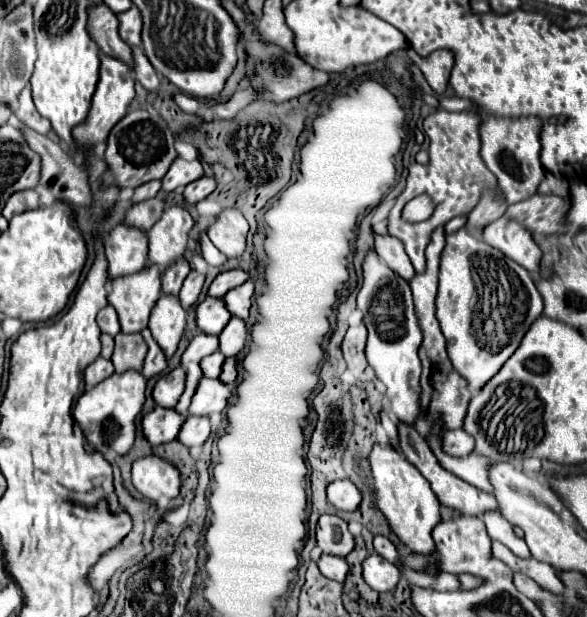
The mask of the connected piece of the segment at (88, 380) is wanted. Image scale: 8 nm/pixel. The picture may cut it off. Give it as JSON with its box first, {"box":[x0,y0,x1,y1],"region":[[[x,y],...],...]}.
{"box":[85,358,113,390],"region":[[[97,358],[93,364],[89,364],[89,368],[85,370],[85,386],[87,390],[91,390],[93,386],[97,386],[99,382],[103,382],[105,378],[109,378],[113,374],[113,364],[111,360],[105,360],[105,358]]]}

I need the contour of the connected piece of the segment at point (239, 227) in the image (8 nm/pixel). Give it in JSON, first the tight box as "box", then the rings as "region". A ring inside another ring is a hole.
{"box":[209,208,249,258],"region":[[[227,208],[217,216],[215,224],[209,228],[209,240],[227,258],[239,258],[247,246],[247,232],[249,222],[245,220],[245,216],[235,208]]]}

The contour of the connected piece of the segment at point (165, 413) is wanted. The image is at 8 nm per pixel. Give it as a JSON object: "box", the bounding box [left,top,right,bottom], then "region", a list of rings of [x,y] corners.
{"box":[143,406,187,446],"region":[[[157,406],[153,412],[143,416],[143,432],[153,446],[159,446],[175,440],[185,420],[187,416],[179,414],[175,408]]]}

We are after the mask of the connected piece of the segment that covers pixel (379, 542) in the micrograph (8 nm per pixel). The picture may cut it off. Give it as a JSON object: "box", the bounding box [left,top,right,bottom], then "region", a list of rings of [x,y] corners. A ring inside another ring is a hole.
{"box":[373,536,399,564],"region":[[[375,536],[373,544],[375,544],[379,556],[383,556],[385,560],[397,564],[397,556],[399,556],[399,554],[397,554],[397,548],[393,546],[393,542],[391,542],[389,538],[385,538],[385,536]]]}

